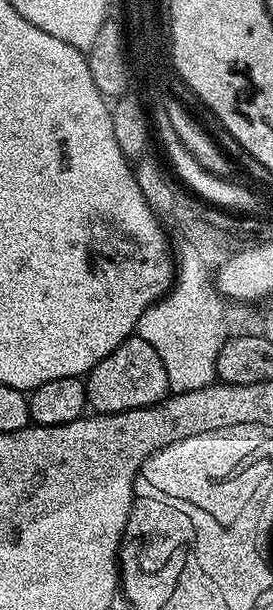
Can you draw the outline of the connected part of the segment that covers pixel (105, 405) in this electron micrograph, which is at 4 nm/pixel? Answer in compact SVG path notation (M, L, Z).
M138 335L127 337L86 374L87 404L95 413L120 413L156 405L168 396L167 376L157 351Z

